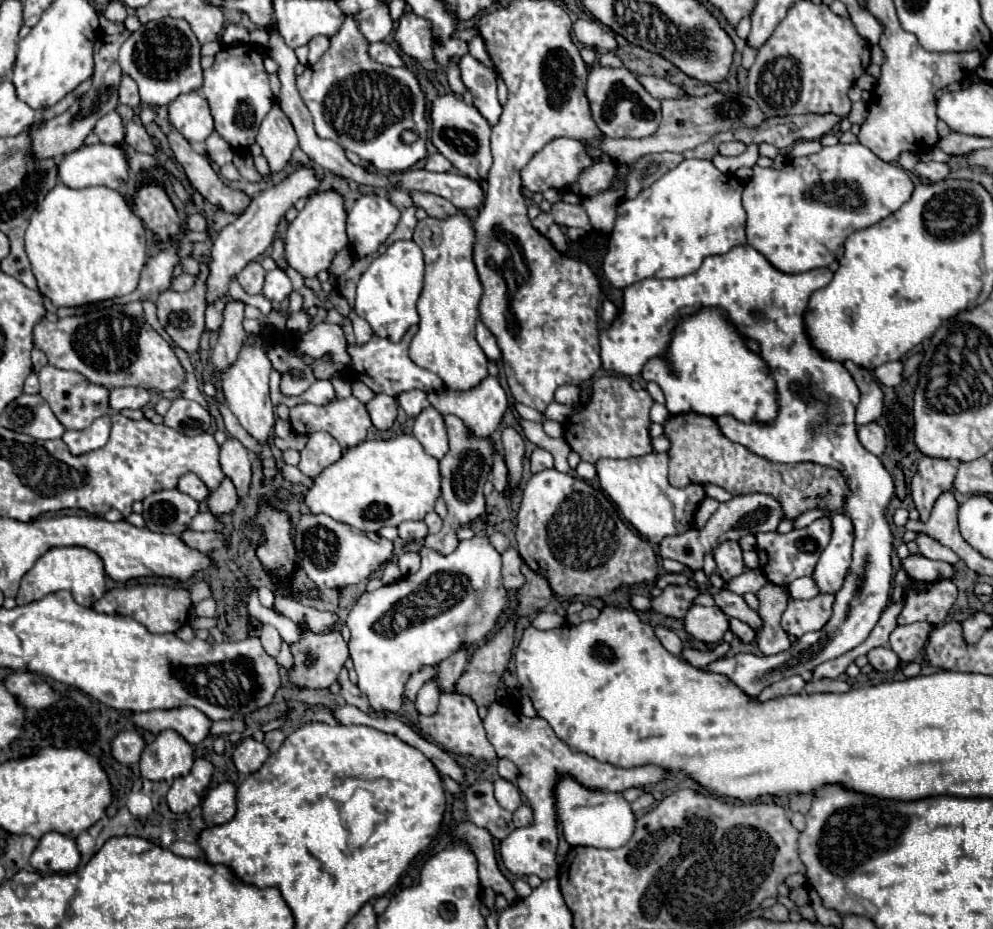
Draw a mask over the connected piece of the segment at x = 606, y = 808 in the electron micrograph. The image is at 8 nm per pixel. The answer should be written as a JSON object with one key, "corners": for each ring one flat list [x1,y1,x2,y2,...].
{"corners":[[570,774,558,778,554,786,554,806,562,834,570,846,594,846,594,848,618,848,624,846,634,834,634,812,630,802,620,792,592,790,580,784]]}

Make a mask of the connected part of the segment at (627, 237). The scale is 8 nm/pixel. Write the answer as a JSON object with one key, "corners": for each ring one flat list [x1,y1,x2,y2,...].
{"corners":[[686,160,686,162,680,162,674,170,666,172,660,180,656,180,652,186,640,190,640,194,632,200,622,200,618,204,618,216,616,216,616,224,614,224,614,230,610,234,608,254,604,256,604,274,606,278,616,286,616,288,626,288,634,282,640,282,644,278,680,278,680,276,686,276,686,274,692,274,700,268,702,260,706,256,714,256,714,254,726,254,730,252,734,246,742,246,746,244,746,210,742,206,742,182,734,176,734,174,722,174,710,160]]}

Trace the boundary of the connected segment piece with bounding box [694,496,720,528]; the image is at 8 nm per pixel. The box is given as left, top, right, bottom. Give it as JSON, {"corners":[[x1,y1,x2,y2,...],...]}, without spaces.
{"corners":[[706,496,706,498,700,502,700,506,698,506,694,526,696,526,696,528,702,528,702,526,708,522,708,518,718,510,718,506,720,506,720,502,718,502,718,500,714,500,714,498,708,498,708,496]]}

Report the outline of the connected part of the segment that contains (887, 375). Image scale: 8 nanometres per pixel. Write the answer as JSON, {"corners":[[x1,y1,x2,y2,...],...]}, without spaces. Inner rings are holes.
{"corners":[[886,362,874,370,874,376,884,384,884,386,898,386,904,380,904,366,902,362]]}

